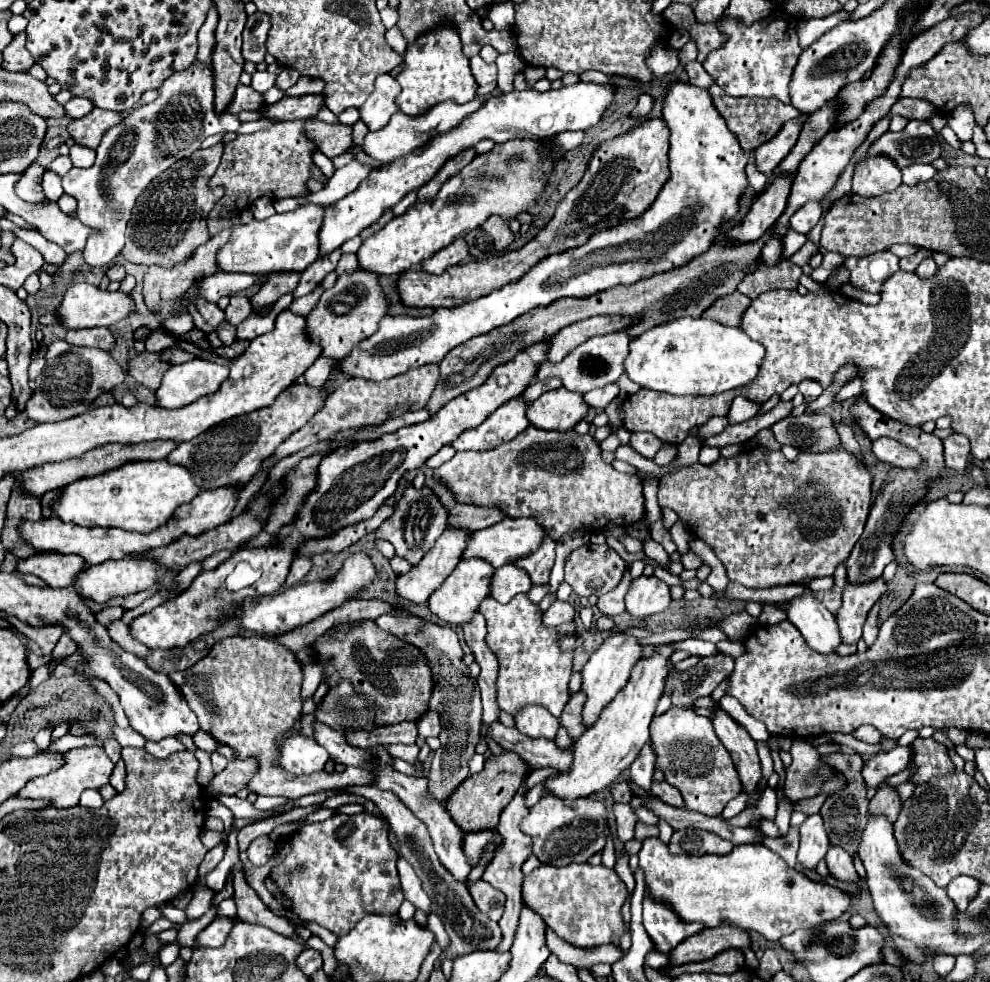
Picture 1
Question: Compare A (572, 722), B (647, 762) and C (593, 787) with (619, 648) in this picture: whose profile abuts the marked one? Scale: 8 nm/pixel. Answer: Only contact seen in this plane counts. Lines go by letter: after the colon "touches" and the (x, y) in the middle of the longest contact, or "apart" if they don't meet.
A: touches (581, 709)
B: apart
C: touches (615, 696)

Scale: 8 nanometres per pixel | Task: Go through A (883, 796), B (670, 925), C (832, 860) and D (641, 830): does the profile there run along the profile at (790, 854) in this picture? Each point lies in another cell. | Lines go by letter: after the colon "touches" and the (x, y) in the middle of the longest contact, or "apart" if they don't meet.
A: apart
B: apart
C: apart
D: apart

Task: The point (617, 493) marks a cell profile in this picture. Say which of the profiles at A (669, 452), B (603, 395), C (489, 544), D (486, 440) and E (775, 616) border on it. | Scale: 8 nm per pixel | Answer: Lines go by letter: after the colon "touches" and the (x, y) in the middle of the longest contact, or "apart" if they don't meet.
A: apart
B: apart
C: touches (533, 519)
D: touches (493, 448)
E: apart

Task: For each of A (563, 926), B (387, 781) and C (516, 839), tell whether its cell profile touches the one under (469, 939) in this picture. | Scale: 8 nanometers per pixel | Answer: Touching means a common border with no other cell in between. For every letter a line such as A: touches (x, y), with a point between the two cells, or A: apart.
A: apart
B: touches (426, 830)
C: touches (501, 935)

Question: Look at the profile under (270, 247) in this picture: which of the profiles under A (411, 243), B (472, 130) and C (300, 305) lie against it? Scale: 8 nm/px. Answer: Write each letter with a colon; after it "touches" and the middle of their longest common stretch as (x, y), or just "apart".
A: apart
B: touches (318, 231)
C: apart

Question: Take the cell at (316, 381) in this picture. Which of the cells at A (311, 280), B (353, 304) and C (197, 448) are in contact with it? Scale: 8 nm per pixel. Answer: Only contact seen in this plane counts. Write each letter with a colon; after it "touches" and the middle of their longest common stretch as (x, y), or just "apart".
A: apart
B: touches (329, 357)
C: touches (309, 385)

